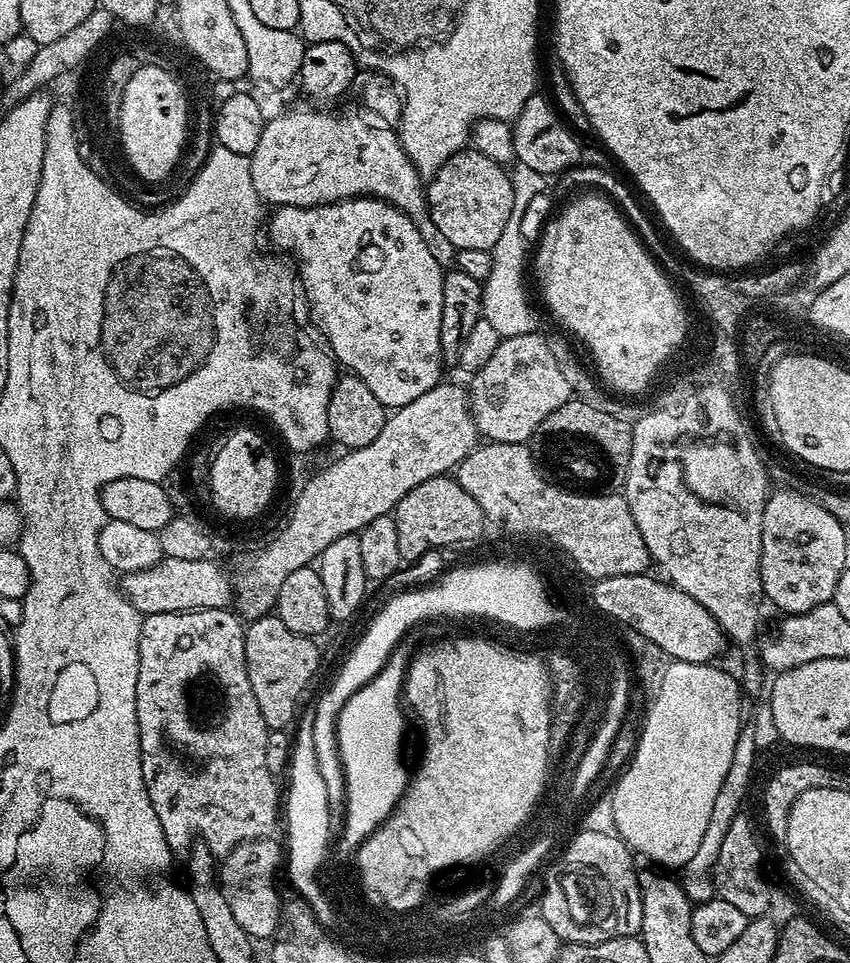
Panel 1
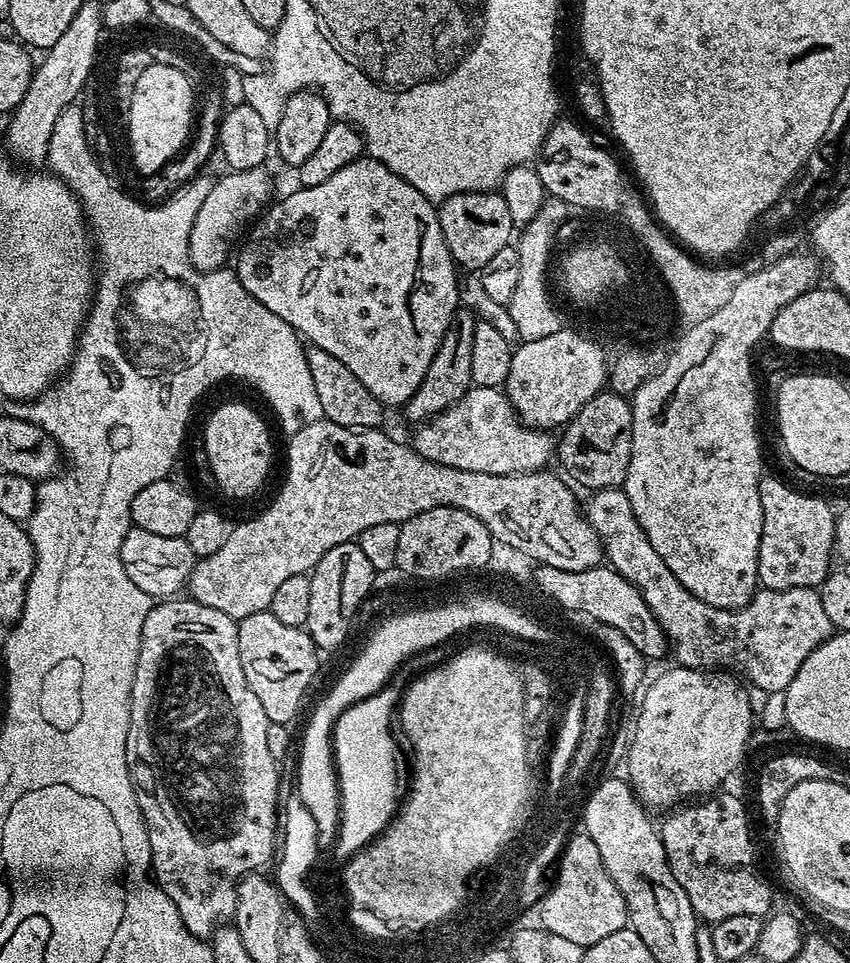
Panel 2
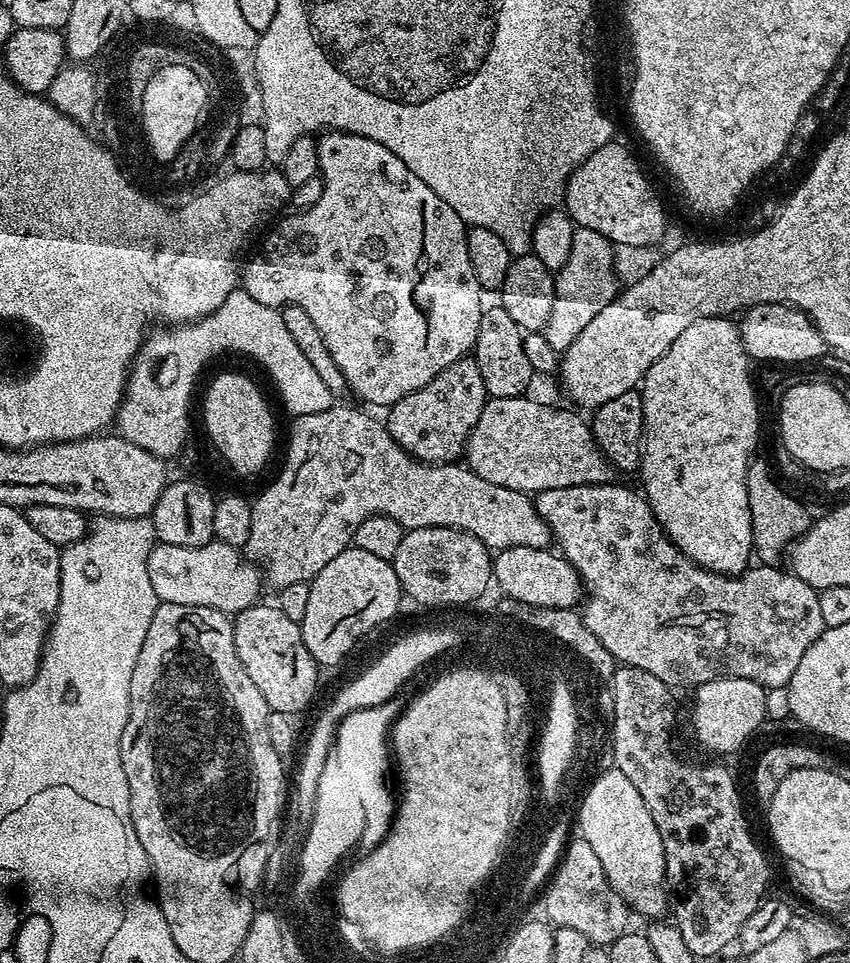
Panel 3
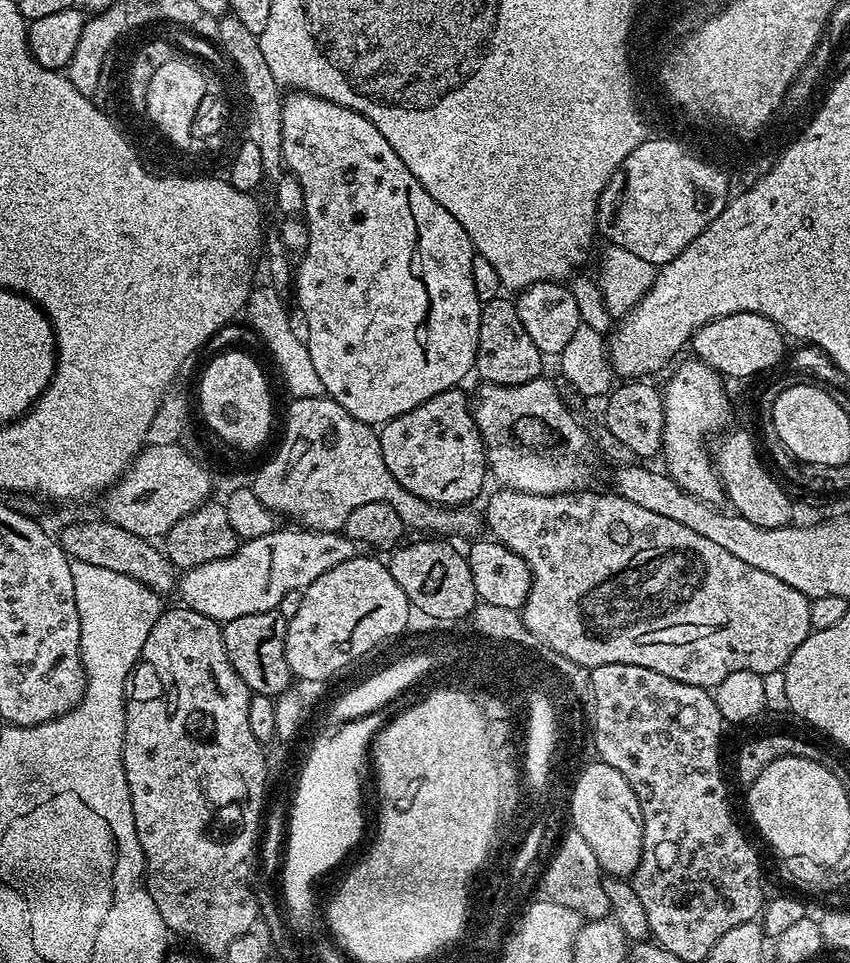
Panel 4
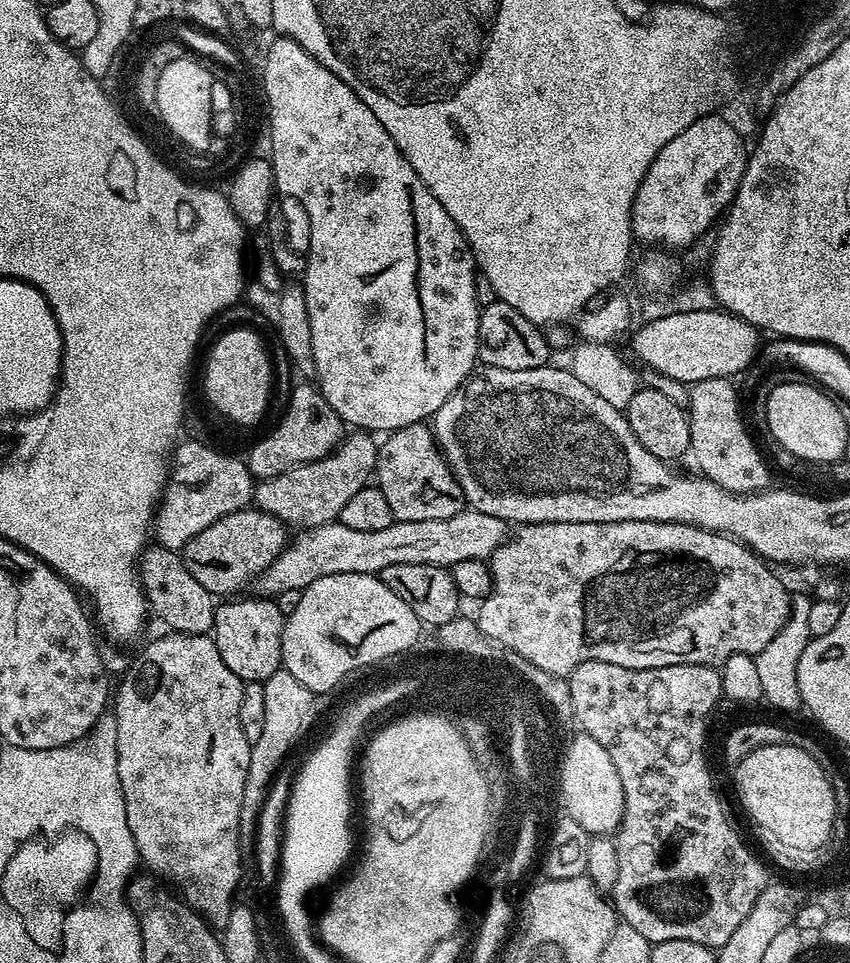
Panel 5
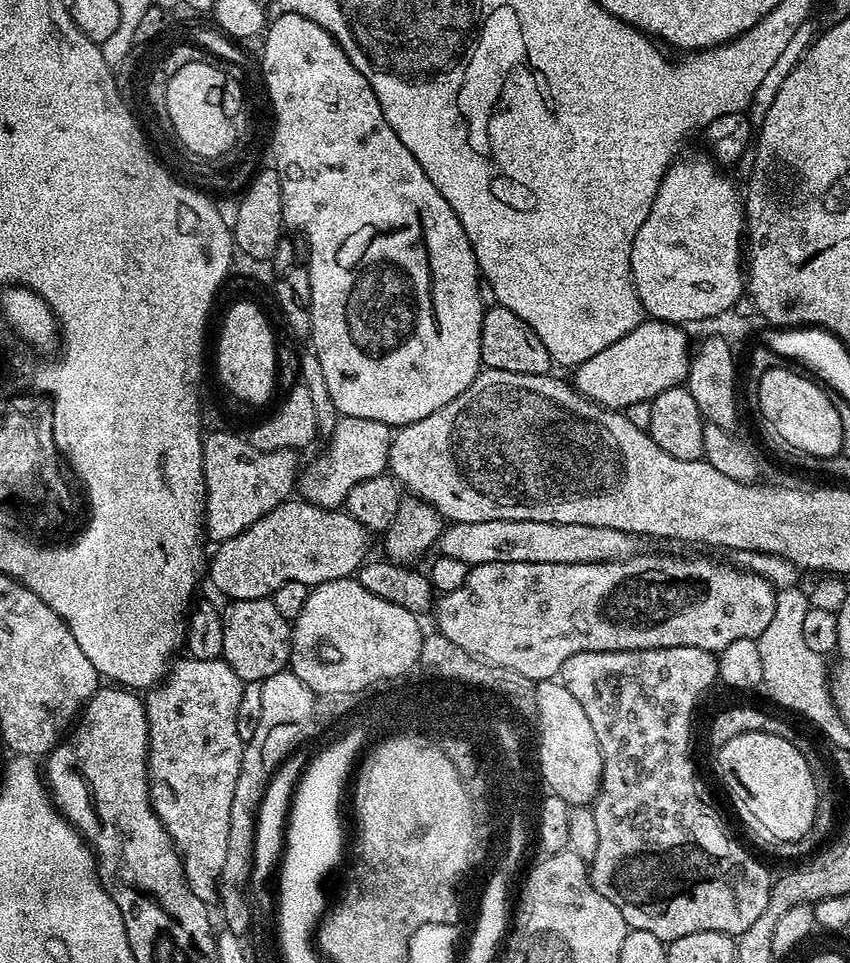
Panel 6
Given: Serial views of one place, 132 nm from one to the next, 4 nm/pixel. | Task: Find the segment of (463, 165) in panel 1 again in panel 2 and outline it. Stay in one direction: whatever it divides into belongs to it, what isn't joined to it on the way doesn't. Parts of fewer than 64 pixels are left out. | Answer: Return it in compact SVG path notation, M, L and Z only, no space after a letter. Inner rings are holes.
M495 191L460 192L452 195L441 201L438 214L447 249L461 269L478 272L496 253L508 246L514 236L515 226L508 206L501 193Z

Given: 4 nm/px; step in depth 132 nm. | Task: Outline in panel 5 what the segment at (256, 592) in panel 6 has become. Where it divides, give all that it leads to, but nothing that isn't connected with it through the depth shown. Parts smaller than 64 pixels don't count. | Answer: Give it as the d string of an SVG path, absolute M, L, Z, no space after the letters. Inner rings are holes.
M249 506L240 512L218 518L214 526L206 526L202 534L190 538L182 550L182 557L199 585L212 592L216 598L228 598L239 593L236 592L239 588L247 584L249 587L257 576L265 572L289 540L290 532L284 521L261 512L255 506Z

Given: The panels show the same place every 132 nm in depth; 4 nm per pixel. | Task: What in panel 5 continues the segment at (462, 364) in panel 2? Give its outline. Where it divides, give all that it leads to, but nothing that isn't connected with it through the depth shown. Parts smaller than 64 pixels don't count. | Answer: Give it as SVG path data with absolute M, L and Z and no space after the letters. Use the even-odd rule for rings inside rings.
M421 422L402 426L383 437L376 454L375 483L386 494L386 503L392 511L393 521L430 522L438 518L454 518L454 514L465 511L466 505L460 490L460 483L452 473L452 467L444 459L440 445L436 442L436 433L427 423Z

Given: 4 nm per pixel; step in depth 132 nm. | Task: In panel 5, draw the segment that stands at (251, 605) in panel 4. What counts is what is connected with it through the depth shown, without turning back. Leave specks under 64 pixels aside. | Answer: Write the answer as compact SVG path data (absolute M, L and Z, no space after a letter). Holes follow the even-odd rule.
M465 510L454 518L438 518L430 522L402 522L397 520L383 530L350 530L339 522L323 524L299 533L278 554L278 558L254 581L259 595L274 598L282 590L303 590L326 574L370 574L375 576L386 566L402 562L451 566L467 560L487 561L499 544L510 535L507 523L490 514Z

